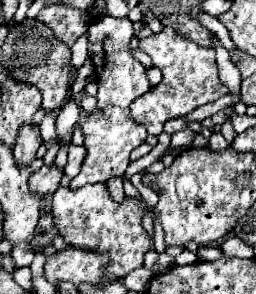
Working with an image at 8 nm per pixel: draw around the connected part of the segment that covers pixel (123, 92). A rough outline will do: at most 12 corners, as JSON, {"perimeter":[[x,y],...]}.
{"perimeter":[[132,22],[90,24],[98,110],[80,124],[88,156],[70,188],[122,176],[146,128],[130,104],[148,92],[130,56]]}

